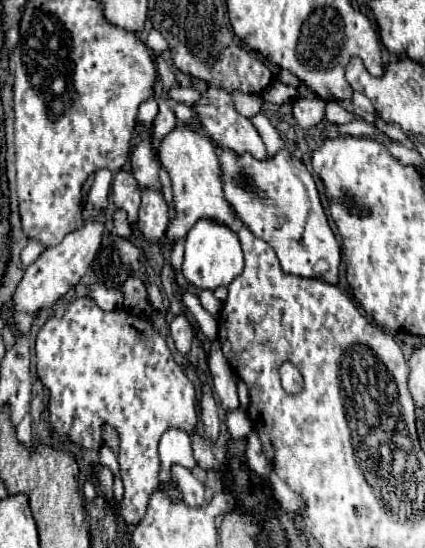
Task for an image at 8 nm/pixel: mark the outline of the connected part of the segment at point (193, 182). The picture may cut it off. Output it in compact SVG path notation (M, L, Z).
M176 125L168 135L164 135L160 149L158 149L160 161L166 167L170 181L172 181L172 207L174 207L174 219L170 219L166 237L162 245L174 245L178 239L184 239L190 227L196 223L196 219L216 219L224 225L234 223L234 213L230 205L224 199L222 193L222 177L220 177L220 165L216 159L216 151L210 139L200 135L188 125Z

